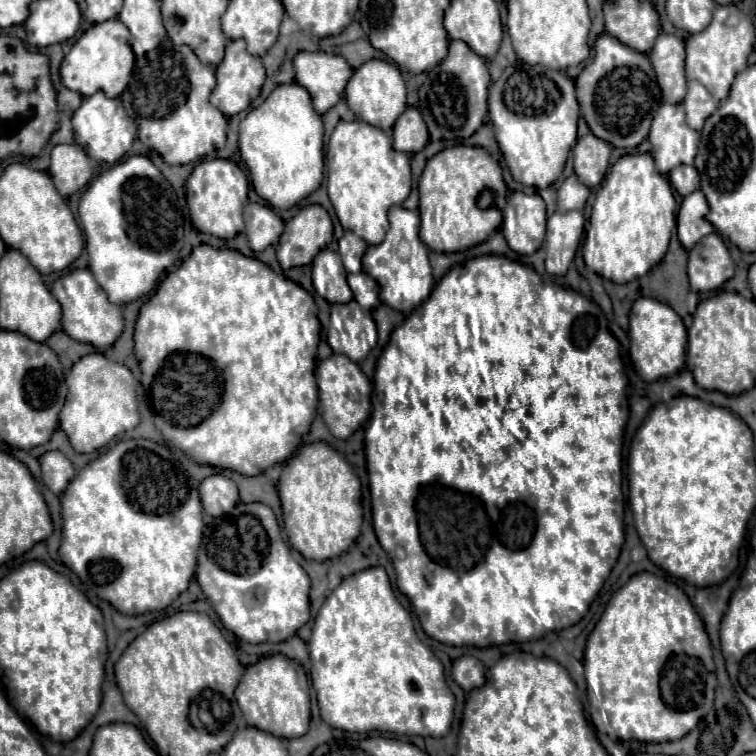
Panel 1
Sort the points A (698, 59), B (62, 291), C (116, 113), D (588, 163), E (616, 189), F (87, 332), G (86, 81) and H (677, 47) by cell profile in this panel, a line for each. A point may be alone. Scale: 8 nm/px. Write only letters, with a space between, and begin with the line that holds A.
A
B F
C
D
E
G
H

